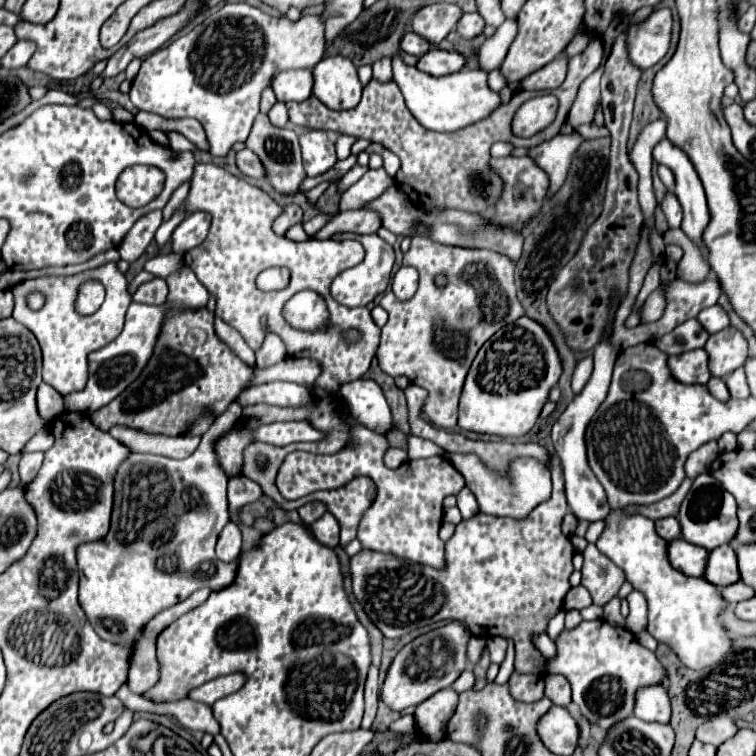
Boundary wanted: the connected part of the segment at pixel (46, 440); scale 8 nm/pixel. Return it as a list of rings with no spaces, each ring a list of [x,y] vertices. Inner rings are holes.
[[[36,432],[36,436],[32,436],[32,440],[28,440],[28,444],[22,448],[22,452],[24,454],[26,452],[36,452],[36,450],[46,452],[52,442],[54,442],[54,438],[52,438],[50,432]]]

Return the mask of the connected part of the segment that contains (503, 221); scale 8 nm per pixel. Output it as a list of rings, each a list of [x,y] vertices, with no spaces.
[[[522,156],[522,158],[492,158],[490,160],[492,170],[504,178],[504,194],[500,194],[500,200],[494,204],[494,216],[492,222],[498,224],[500,228],[512,228],[512,230],[522,230],[532,218],[538,216],[546,192],[548,192],[548,176],[544,170],[540,170],[536,166],[536,162],[532,162],[532,158]]]

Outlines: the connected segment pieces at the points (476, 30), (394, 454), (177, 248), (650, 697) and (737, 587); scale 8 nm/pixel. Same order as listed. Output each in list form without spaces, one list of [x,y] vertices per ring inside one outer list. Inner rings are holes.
[[[468,12],[468,14],[462,14],[462,20],[458,22],[456,32],[458,32],[462,38],[470,40],[470,38],[476,38],[476,36],[482,32],[482,28],[484,28],[482,16],[480,16],[478,12],[472,12],[472,14]]]
[[[388,448],[388,452],[384,454],[384,464],[388,468],[398,468],[406,460],[408,460],[408,454],[404,450],[400,450],[400,448]]]
[[[194,212],[188,216],[172,234],[172,250],[176,254],[186,254],[194,246],[202,244],[208,236],[210,220],[212,216],[208,216],[208,212]]]
[[[652,684],[636,692],[636,708],[634,716],[646,722],[662,722],[670,720],[670,698],[662,684]]]
[[[736,582],[736,584],[730,584],[730,586],[718,588],[718,592],[720,592],[720,596],[722,596],[726,602],[730,602],[730,604],[738,604],[738,602],[748,600],[748,598],[754,596],[754,590],[748,588],[746,584],[742,584],[742,582]]]

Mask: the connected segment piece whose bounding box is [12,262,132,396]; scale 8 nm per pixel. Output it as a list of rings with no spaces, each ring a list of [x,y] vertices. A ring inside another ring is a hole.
[[[108,262],[100,268],[84,270],[74,276],[42,276],[34,280],[24,280],[12,288],[12,293],[14,295],[12,316],[18,322],[22,322],[28,330],[32,330],[40,342],[40,348],[44,354],[44,370],[42,370],[44,382],[50,384],[62,396],[84,390],[86,380],[88,380],[88,354],[106,346],[122,332],[124,314],[128,310],[128,304],[132,302],[132,296],[128,294],[128,280],[118,270],[116,262]],[[90,276],[98,276],[98,280],[104,284],[106,300],[96,314],[80,316],[74,310],[76,292],[78,292],[78,286],[86,282]],[[32,290],[40,290],[46,296],[46,304],[38,312],[26,306],[26,294]]]

